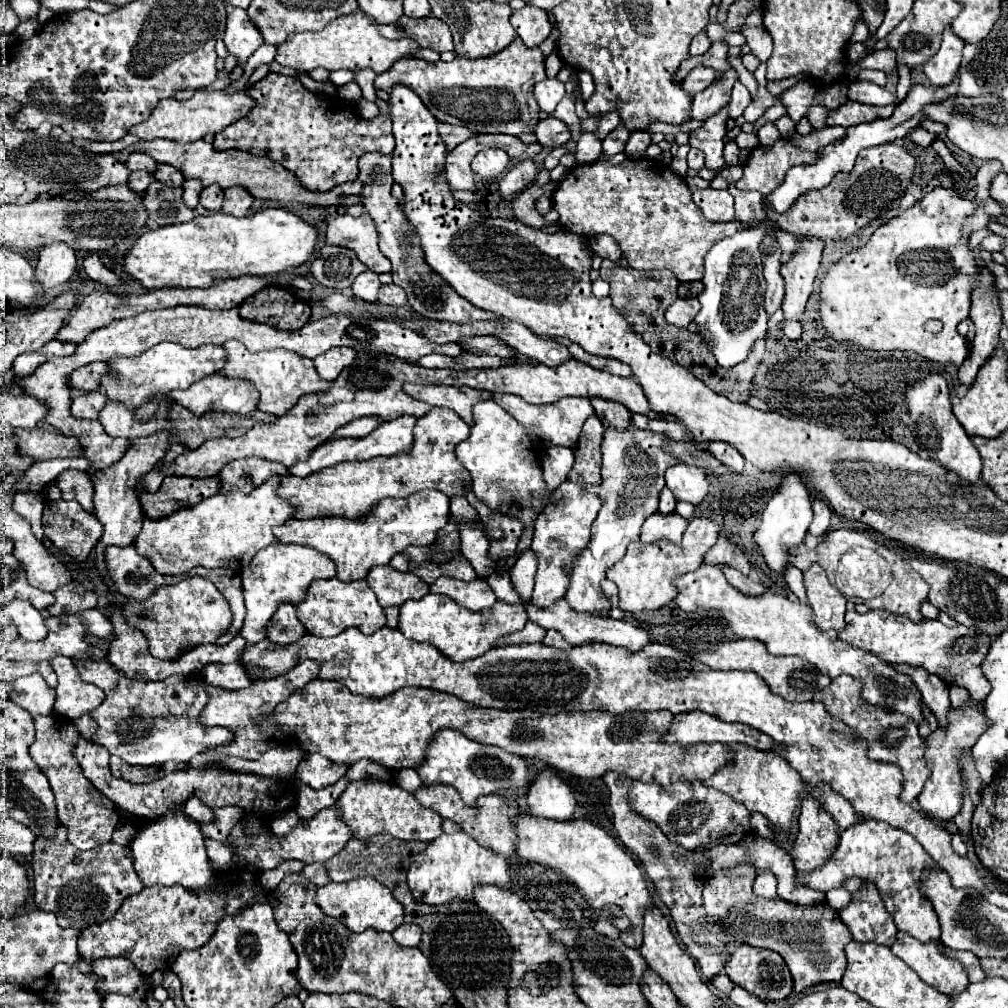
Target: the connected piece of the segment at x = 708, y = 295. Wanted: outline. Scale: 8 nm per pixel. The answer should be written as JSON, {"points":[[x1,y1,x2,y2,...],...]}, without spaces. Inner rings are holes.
{"points":[[764,226,742,228,734,236,720,240,710,248,704,258,704,292,698,294,700,312,694,322,700,336,712,350,722,368,732,368,744,362,752,346,766,336,768,314,764,310,764,276,762,276,762,250,760,242,766,234]]}

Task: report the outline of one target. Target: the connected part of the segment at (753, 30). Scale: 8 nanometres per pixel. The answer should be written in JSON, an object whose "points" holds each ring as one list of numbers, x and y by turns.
{"points":[[744,24,740,28,740,32,746,38,746,44,750,46,752,54,758,56,758,60,768,60,772,54,772,38,768,34,768,30,764,30,764,26,748,26]]}

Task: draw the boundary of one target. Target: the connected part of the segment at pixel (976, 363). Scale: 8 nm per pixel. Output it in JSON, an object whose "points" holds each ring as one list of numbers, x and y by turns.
{"points":[[982,268,982,272,978,274,976,278,976,284,974,284,974,292,972,292,972,306,970,306,970,314,964,322,958,324,958,332,962,338,968,340,968,346,970,346,970,352,968,352,968,358,962,362,962,366,958,368,958,380,960,384,964,386,970,386,974,380,976,380,976,374,980,370,980,366,994,354,994,350,998,348,1000,344,1000,328,1002,328,1002,314,1000,314,1000,308,998,308,998,298,996,298,996,290,992,288,992,280,994,276]]}

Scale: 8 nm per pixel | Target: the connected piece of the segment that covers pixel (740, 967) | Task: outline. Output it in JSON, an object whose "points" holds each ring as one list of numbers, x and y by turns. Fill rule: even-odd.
{"points":[[736,948,724,972,730,980,764,1002,784,1000,792,992,792,976,784,960,774,960,772,950]]}

